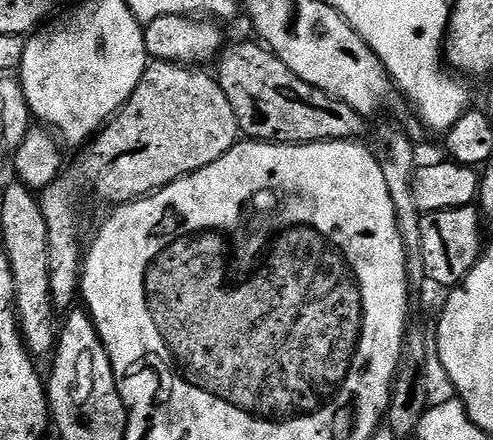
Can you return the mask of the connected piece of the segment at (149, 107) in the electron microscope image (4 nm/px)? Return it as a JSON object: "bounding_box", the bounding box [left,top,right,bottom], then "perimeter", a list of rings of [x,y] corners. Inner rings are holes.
{"bounding_box":[38,61,241,312],"perimeter":[[[163,61],[149,62],[147,69],[142,73],[142,81],[138,81],[134,93],[130,93],[130,97],[125,101],[123,107],[84,144],[82,150],[77,154],[81,155],[78,156],[73,163],[71,160],[66,173],[61,174],[60,178],[55,179],[46,190],[39,192],[38,198],[42,205],[42,217],[46,217],[46,229],[50,232],[50,293],[52,294],[52,304],[55,305],[57,312],[67,312],[69,308],[75,304],[72,302],[77,302],[78,299],[80,272],[82,270],[82,247],[79,247],[79,219],[80,202],[83,201],[84,195],[93,195],[98,202],[108,203],[107,205],[133,203],[135,199],[143,199],[145,195],[151,195],[153,191],[160,191],[166,185],[170,185],[190,173],[206,169],[206,165],[214,165],[214,161],[218,161],[218,157],[222,157],[229,149],[236,146],[238,140],[241,138],[240,126],[234,117],[234,109],[230,109],[230,101],[226,101],[226,93],[222,93],[219,82],[217,82],[209,72],[208,76],[204,71],[207,70],[197,69],[195,66],[185,65],[183,63],[166,63]]]}

